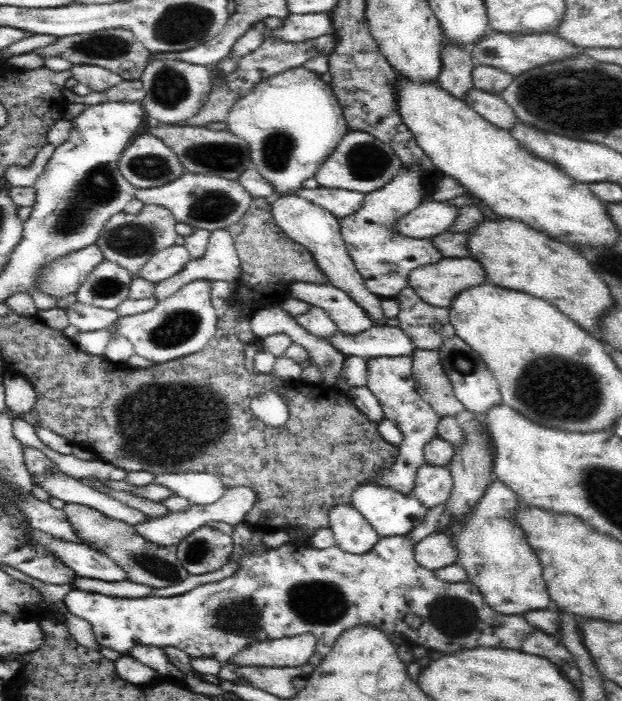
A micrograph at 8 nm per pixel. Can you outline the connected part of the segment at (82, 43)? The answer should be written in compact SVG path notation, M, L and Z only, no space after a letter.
M105 28L88 34L75 34L57 38L50 44L35 48L32 53L38 56L60 56L73 65L94 65L119 74L123 80L131 81L141 78L147 67L149 50L136 38L132 31L124 28Z

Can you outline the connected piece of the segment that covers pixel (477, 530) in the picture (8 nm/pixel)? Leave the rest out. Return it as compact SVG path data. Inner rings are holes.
M496 478L485 488L484 494L477 500L473 509L459 522L455 528L455 549L457 563L464 568L469 581L480 589L486 604L498 613L509 616L523 616L532 610L546 610L556 608L556 603L550 598L546 581L542 578L542 565L532 547L526 542L526 535L516 523L516 508L520 505L520 498L503 482Z

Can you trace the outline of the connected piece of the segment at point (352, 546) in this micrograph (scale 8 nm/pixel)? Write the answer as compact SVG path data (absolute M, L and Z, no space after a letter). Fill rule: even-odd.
M351 503L337 504L329 510L329 527L336 544L353 555L368 552L379 539L374 527Z

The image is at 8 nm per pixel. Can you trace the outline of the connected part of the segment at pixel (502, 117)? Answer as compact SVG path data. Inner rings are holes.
M471 87L466 94L465 101L472 110L475 110L484 120L500 130L512 131L519 118L501 95L482 92Z

